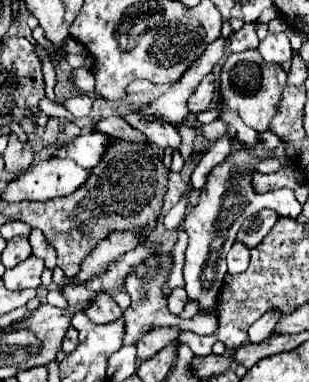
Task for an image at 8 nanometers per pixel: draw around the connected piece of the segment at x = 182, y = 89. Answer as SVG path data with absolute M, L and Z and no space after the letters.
M216 39L212 45L208 45L208 49L200 57L200 61L194 63L182 75L180 81L176 81L164 95L138 107L136 113L140 113L148 121L150 119L152 121L164 121L164 123L170 123L174 127L180 127L184 117L188 115L188 109L186 109L188 97L192 95L192 91L196 89L200 79L212 71L212 67L218 63L218 59L222 55L224 55L224 39Z

